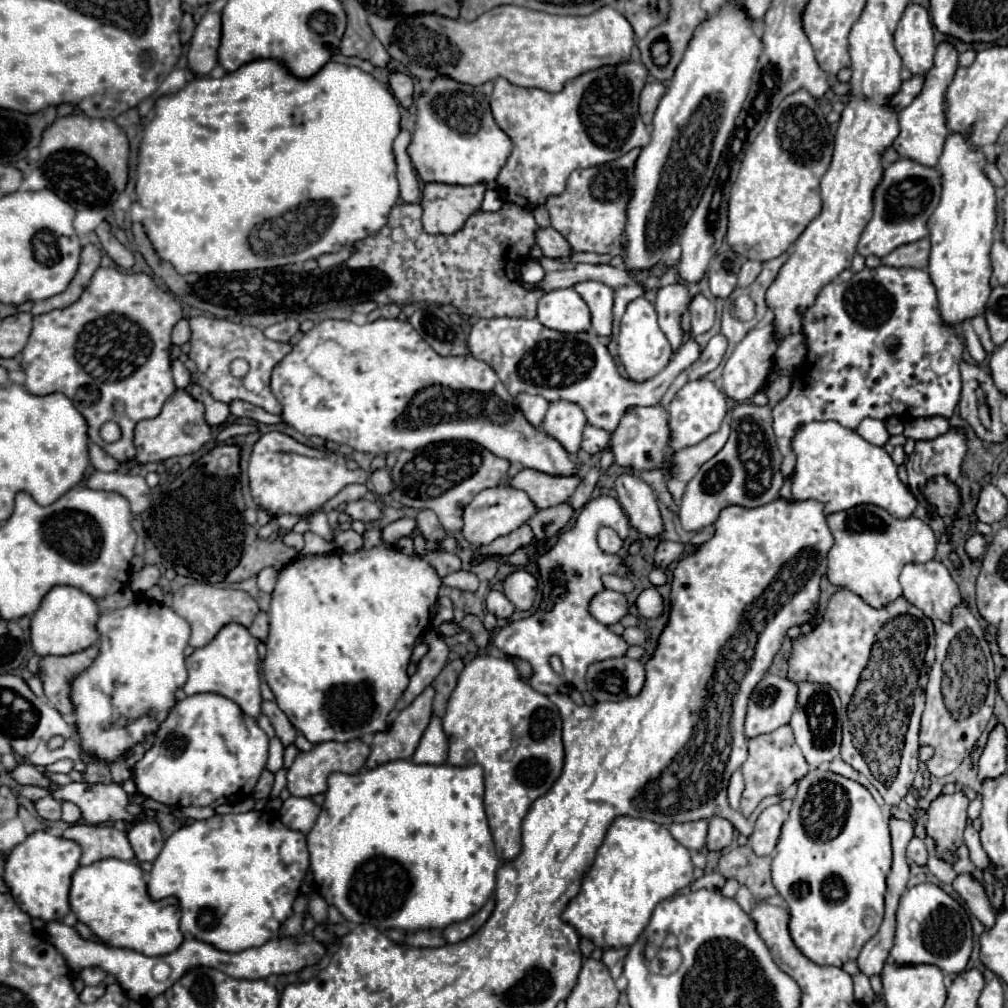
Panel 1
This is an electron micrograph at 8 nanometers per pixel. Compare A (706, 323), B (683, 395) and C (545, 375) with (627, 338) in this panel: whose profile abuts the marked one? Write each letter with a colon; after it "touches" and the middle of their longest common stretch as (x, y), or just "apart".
A: apart
B: apart
C: touches (655, 374)

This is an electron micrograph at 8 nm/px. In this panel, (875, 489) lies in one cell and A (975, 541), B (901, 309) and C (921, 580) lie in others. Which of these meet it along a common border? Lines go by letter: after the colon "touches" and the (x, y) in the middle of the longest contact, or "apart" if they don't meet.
A: apart
B: touches (811, 422)
C: apart

